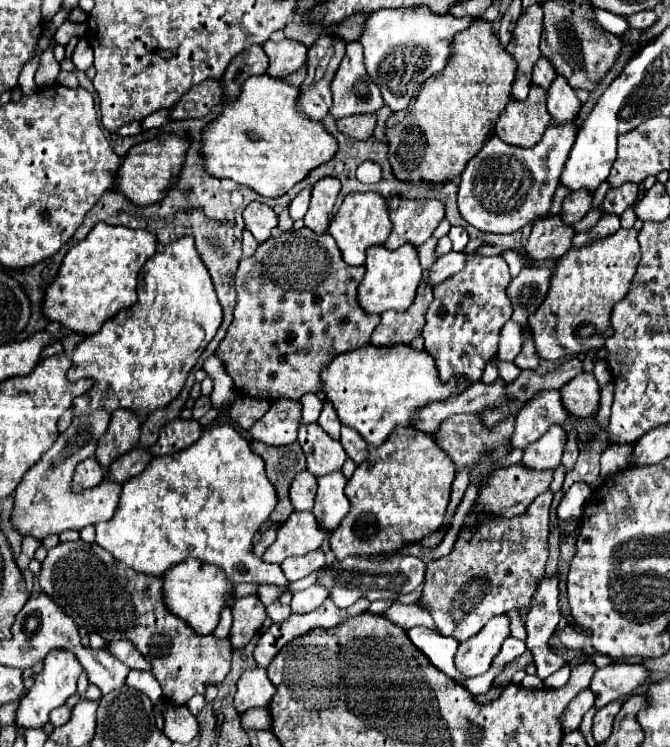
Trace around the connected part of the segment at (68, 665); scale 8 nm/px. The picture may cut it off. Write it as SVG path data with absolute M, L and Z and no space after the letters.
M53 651L43 665L43 671L39 675L35 675L35 683L29 689L29 693L21 699L17 711L15 711L15 725L25 731L25 729L37 729L49 723L49 713L55 707L65 705L65 701L77 693L77 679L81 675L81 663L77 661L77 657L69 651Z

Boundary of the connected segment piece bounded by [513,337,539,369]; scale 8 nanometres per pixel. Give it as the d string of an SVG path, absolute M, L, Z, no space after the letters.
M529 337L521 349L521 353L515 357L513 361L519 369L537 369L539 365L539 357L535 355L535 349L533 349L533 337Z

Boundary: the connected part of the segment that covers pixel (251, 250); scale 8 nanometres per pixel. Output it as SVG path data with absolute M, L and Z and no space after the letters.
M247 229L243 231L243 241L242 241L242 249L243 253L245 253L245 257L253 257L255 255L255 249L257 249L259 243L257 240L251 235Z

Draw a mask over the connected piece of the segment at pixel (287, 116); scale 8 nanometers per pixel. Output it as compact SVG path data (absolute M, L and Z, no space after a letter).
M267 75L249 77L243 83L243 91L235 101L223 105L223 113L205 129L203 141L203 161L205 169L219 179L233 179L235 183L251 187L255 193L265 197L285 195L293 185L303 181L315 167L327 163L337 153L337 139L331 137L321 121L313 121L299 113L297 107L299 87L285 83L283 79L273 79Z

